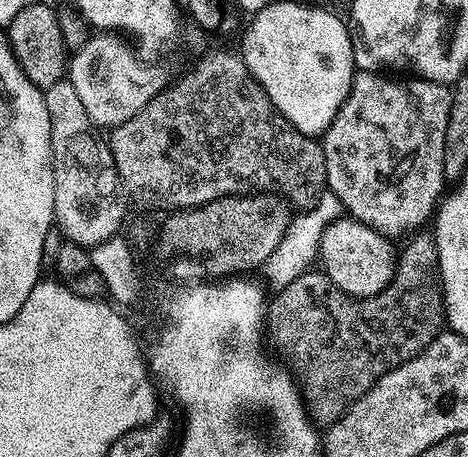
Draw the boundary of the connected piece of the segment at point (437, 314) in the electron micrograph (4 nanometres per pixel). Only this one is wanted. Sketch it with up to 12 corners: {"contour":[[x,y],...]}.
{"contour":[[438,247],[399,250],[378,295],[323,271],[271,298],[317,426],[445,328]]}

